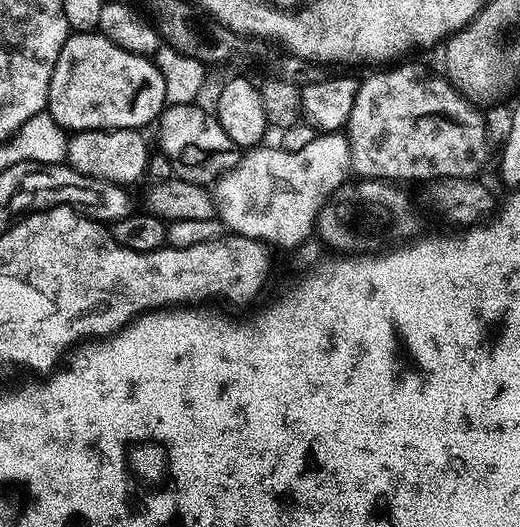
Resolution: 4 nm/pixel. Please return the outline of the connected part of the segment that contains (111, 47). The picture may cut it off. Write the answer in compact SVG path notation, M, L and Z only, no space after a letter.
M96 30L81 31L70 34L69 39L63 45L63 49L59 53L59 61L55 61L55 69L51 73L51 85L49 86L49 102L47 104L47 112L56 121L59 126L64 127L69 133L78 131L118 131L119 129L145 129L149 122L156 120L161 112L165 110L167 104L165 102L165 82L163 81L163 73L159 73L156 62L152 58L144 55L136 55L127 49L123 49L119 45L115 45L115 41L111 41L108 37L98 33Z

